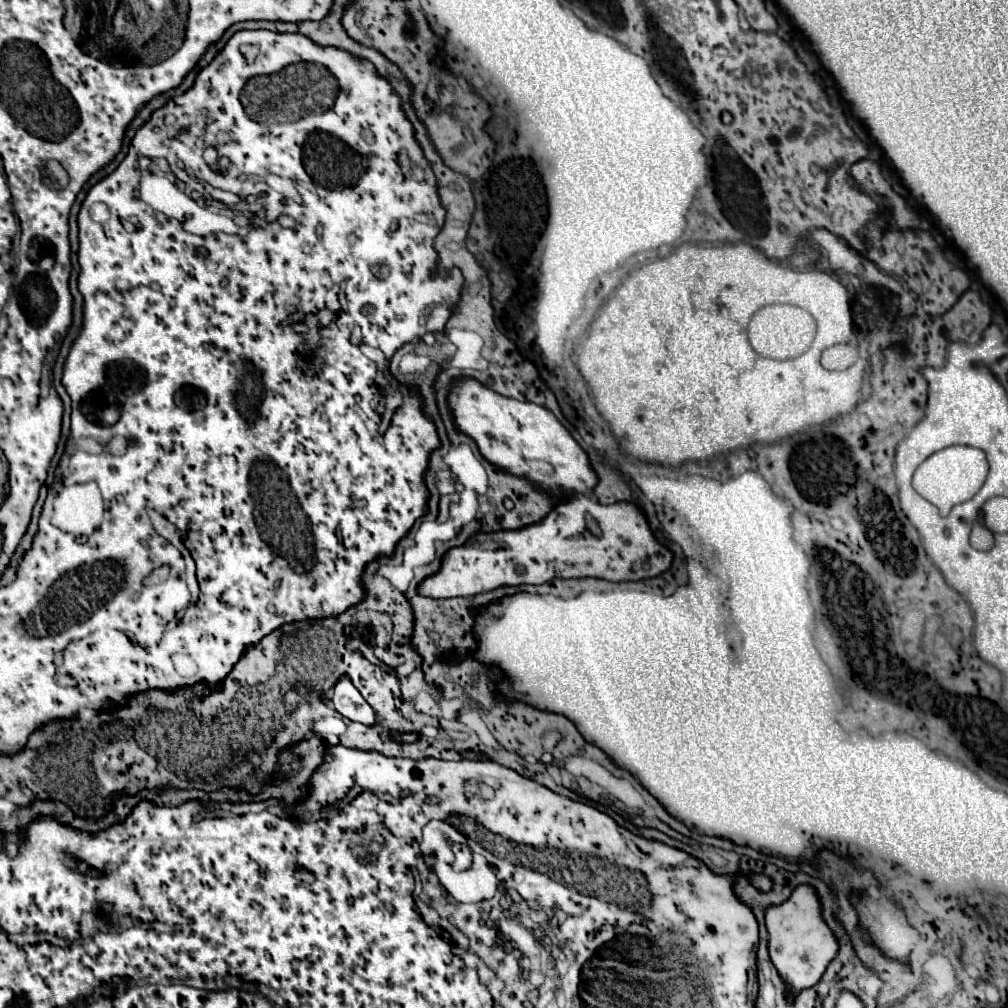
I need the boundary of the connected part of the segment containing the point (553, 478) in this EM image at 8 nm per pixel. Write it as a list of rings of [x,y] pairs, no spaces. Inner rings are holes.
[[[462,376],[462,378],[456,378],[456,380],[454,380],[454,384],[450,386],[450,392],[448,392],[448,396],[446,396],[446,402],[448,402],[448,408],[450,408],[450,412],[452,412],[452,416],[454,416],[454,426],[456,426],[456,430],[460,430],[462,434],[470,436],[470,438],[478,444],[480,454],[482,454],[490,464],[494,464],[496,468],[500,468],[500,470],[504,470],[504,472],[508,472],[508,474],[526,478],[534,488],[538,488],[538,490],[544,492],[544,494],[564,496],[564,500],[560,500],[560,502],[558,502],[540,522],[536,522],[536,524],[530,524],[530,526],[524,526],[524,528],[518,528],[518,530],[478,532],[478,534],[474,534],[464,546],[450,548],[450,550],[442,556],[442,566],[440,566],[440,570],[438,570],[436,574],[424,578],[424,580],[418,584],[420,594],[424,594],[424,596],[428,596],[428,598],[454,598],[454,596],[466,596],[466,598],[470,598],[470,596],[476,596],[476,594],[480,594],[480,592],[494,590],[494,588],[498,588],[498,586],[544,584],[544,582],[548,582],[548,580],[552,580],[552,578],[584,578],[584,576],[604,578],[604,580],[612,580],[612,582],[620,582],[620,580],[642,580],[642,578],[654,578],[654,576],[658,576],[658,574],[662,574],[664,570],[670,568],[670,562],[672,562],[670,550],[666,550],[662,544],[658,544],[658,540],[654,538],[654,534],[652,534],[650,528],[648,528],[648,522],[646,522],[644,514],[642,514],[634,504],[630,504],[630,502],[616,502],[616,504],[610,504],[610,506],[602,506],[602,504],[590,500],[588,492],[590,492],[590,490],[596,486],[596,482],[598,482],[598,480],[596,480],[596,474],[594,474],[594,470],[590,468],[590,462],[588,462],[586,452],[578,446],[578,442],[570,436],[570,432],[556,420],[556,416],[554,416],[550,410],[546,410],[544,406],[532,404],[532,402],[520,402],[520,400],[514,400],[514,398],[506,398],[506,396],[502,396],[502,394],[498,394],[498,392],[482,386],[478,380],[468,378],[468,376]],[[544,464],[552,466],[552,470],[550,470],[550,472],[544,472]]]

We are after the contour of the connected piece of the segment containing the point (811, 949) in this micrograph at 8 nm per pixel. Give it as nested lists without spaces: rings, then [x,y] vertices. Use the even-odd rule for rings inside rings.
[[[806,884],[794,888],[786,902],[766,908],[766,928],[770,960],[786,984],[786,1000],[794,1002],[802,990],[814,986],[820,980],[826,966],[838,954],[838,942],[820,916],[820,902],[812,886]]]

